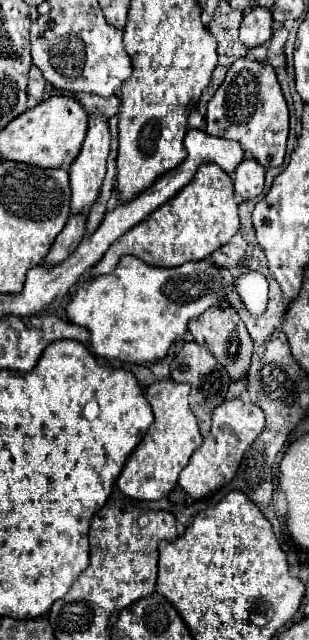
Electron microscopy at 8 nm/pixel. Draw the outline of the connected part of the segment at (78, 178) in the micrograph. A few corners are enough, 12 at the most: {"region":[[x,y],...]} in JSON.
{"region":[[90,114],[70,166],[70,212],[88,216],[110,150],[108,120]]}

